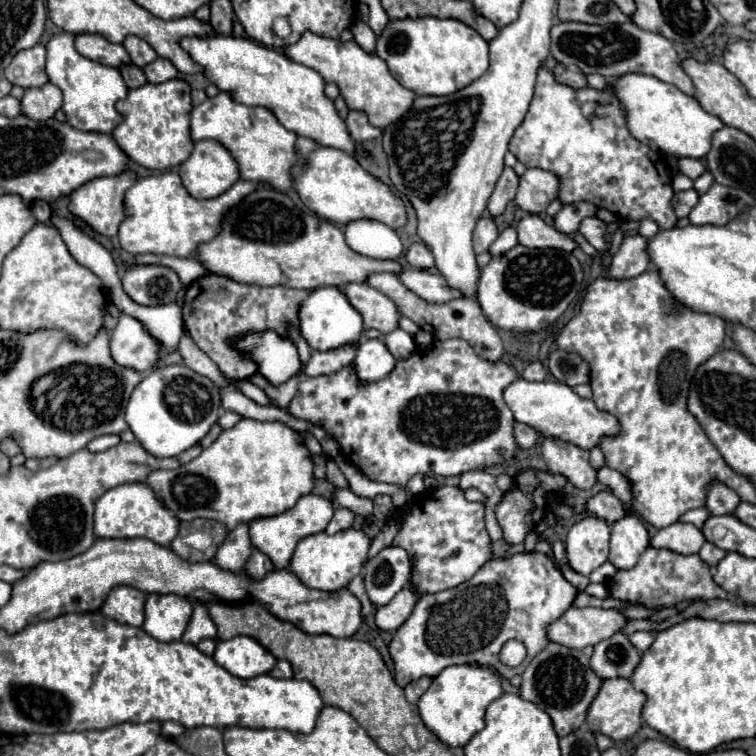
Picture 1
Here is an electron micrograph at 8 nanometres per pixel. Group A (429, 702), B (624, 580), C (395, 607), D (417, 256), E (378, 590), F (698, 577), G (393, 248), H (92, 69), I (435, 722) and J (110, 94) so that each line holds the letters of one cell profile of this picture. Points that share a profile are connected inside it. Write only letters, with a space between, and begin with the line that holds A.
A I
B F
C
D
E
G
H J

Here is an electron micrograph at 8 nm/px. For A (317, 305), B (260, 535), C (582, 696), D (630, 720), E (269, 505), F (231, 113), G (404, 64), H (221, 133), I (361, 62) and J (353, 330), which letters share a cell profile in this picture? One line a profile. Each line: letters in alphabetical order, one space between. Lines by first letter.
A J
B
C
D
E
F H
G
I

